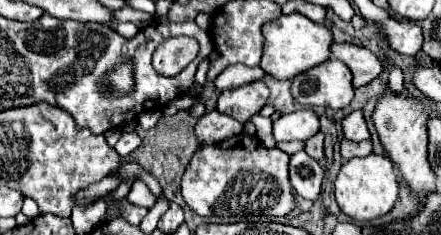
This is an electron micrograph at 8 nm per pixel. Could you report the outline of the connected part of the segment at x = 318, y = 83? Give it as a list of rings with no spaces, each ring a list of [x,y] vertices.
[[[329,60],[293,78],[291,92],[293,98],[305,106],[343,110],[353,100],[351,80],[353,74],[343,62]]]

